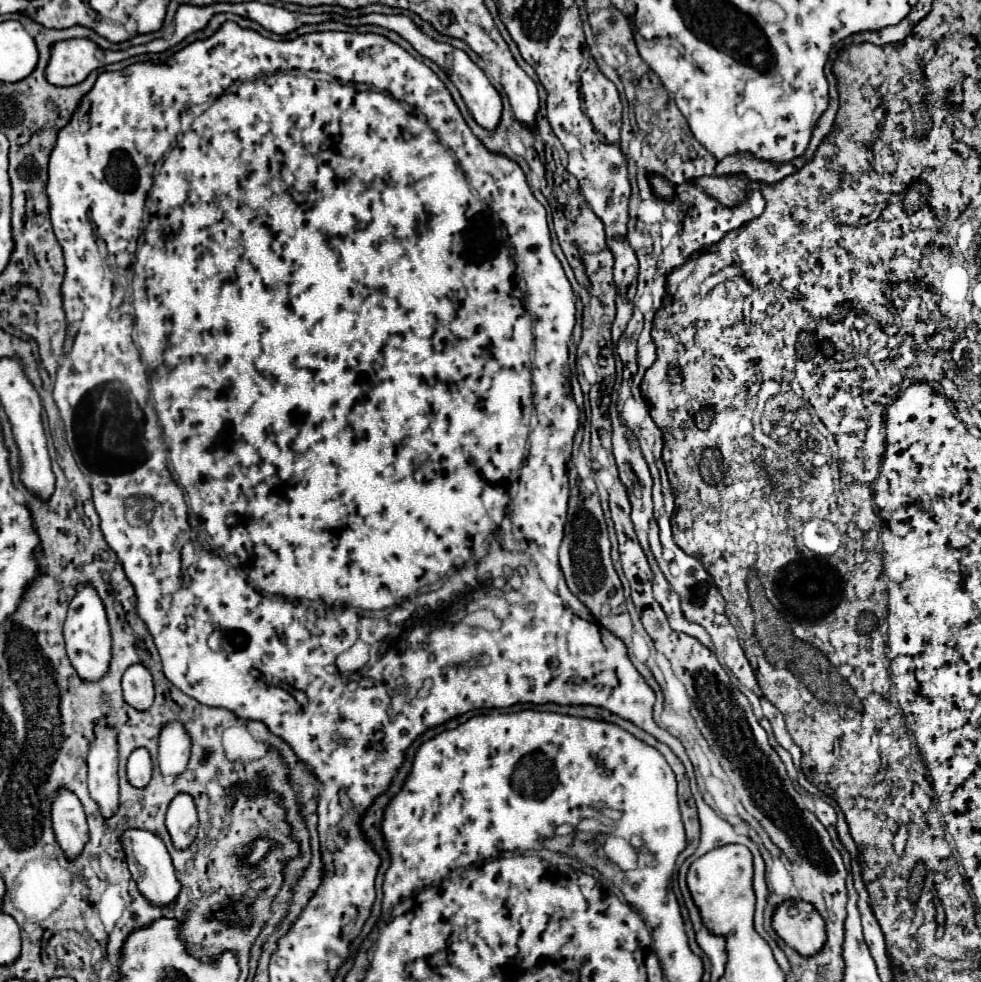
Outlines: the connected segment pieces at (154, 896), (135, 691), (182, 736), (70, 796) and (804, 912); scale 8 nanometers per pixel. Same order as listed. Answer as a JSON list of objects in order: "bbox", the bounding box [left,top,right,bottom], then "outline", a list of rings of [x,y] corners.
[{"bbox":[121,828,181,906],"outline":[[[129,828],[121,836],[121,844],[123,844],[123,850],[125,850],[127,864],[129,864],[129,870],[133,874],[133,880],[137,882],[137,888],[141,890],[141,894],[149,902],[153,902],[155,906],[163,906],[163,904],[173,902],[177,898],[179,890],[181,890],[181,884],[175,878],[173,862],[171,862],[171,856],[169,856],[163,840],[155,832]]]},{"bbox":[123,664,153,710],"outline":[[[131,664],[125,670],[123,696],[137,710],[147,710],[153,704],[153,680],[143,664]]]},{"bbox":[159,720,191,776],"outline":[[[177,720],[163,724],[159,732],[159,768],[161,774],[167,776],[179,776],[191,754],[191,740],[189,732],[185,732],[185,726]]]},{"bbox":[51,788,87,858],"outline":[[[59,788],[51,806],[51,818],[57,842],[67,858],[79,856],[87,842],[87,822],[77,796],[67,788]]]},{"bbox":[771,902,825,956],"outline":[[[781,902],[773,912],[771,926],[787,946],[803,956],[817,954],[825,944],[825,922],[809,902]]]}]

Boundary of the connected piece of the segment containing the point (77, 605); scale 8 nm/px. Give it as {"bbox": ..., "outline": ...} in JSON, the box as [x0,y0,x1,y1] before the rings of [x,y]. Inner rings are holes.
{"bbox":[65,584,111,680],"outline":[[[85,584],[77,590],[69,604],[67,620],[65,620],[65,644],[67,644],[67,654],[71,658],[71,664],[75,666],[77,674],[85,680],[99,680],[111,660],[111,634],[109,634],[109,624],[105,616],[105,606],[101,604],[101,598],[97,596],[97,590],[91,584]]]}

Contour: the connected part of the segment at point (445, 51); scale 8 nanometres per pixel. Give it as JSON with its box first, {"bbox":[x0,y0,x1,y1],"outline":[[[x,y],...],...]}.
{"bbox":[349,14,503,130],"outline":[[[365,14],[361,18],[349,18],[349,24],[353,26],[359,26],[359,24],[377,24],[381,28],[387,28],[387,30],[393,30],[397,32],[399,36],[403,36],[421,56],[433,60],[441,70],[445,70],[445,74],[451,78],[451,82],[457,86],[457,90],[461,92],[461,98],[465,100],[469,112],[473,114],[475,122],[487,130],[493,130],[501,118],[501,110],[503,110],[503,104],[501,104],[501,96],[499,92],[493,88],[493,84],[487,80],[487,76],[483,74],[483,70],[463,52],[463,50],[457,50],[453,48],[451,44],[447,42],[437,42],[433,38],[429,38],[409,16],[403,16],[403,14],[397,14],[397,16],[385,16],[385,14]]]}

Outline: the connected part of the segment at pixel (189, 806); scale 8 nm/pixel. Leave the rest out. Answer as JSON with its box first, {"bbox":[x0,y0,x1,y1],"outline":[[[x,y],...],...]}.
{"bbox":[167,792,197,850],"outline":[[[187,792],[177,794],[167,810],[167,830],[173,838],[175,848],[183,850],[191,844],[191,840],[197,834],[197,810],[195,810],[195,802],[193,796],[189,796]]]}

